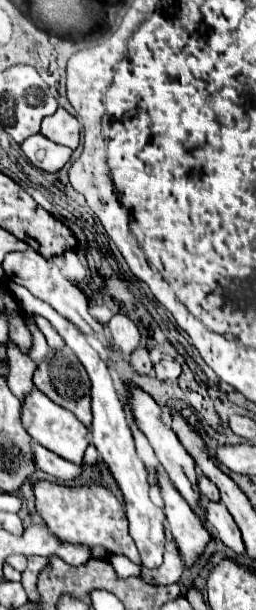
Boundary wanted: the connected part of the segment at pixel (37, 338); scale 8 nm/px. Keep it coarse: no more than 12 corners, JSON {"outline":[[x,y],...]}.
{"outline":[[26,317],[32,329],[32,349],[28,357],[36,363],[50,353],[44,335],[40,333],[34,317]]}

